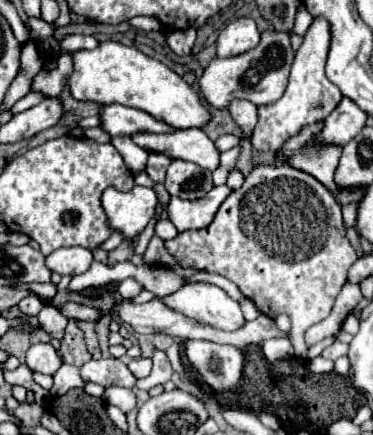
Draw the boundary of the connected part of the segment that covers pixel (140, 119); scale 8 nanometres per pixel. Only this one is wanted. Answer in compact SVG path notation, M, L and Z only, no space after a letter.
M105 105L101 111L101 125L111 135L135 135L135 133L175 133L177 129L167 125L153 115L125 107L125 105Z

